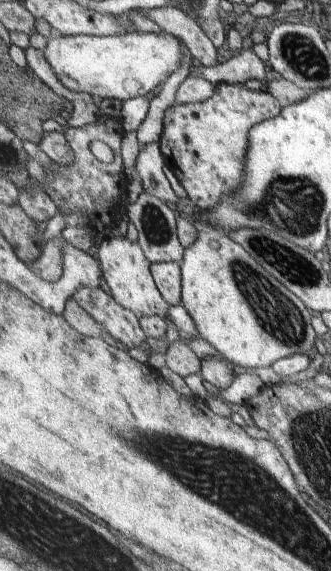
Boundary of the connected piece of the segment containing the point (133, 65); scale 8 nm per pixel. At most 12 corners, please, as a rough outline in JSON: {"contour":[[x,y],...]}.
{"contour":[[166,32],[48,38],[63,86],[153,96],[180,68]]}

